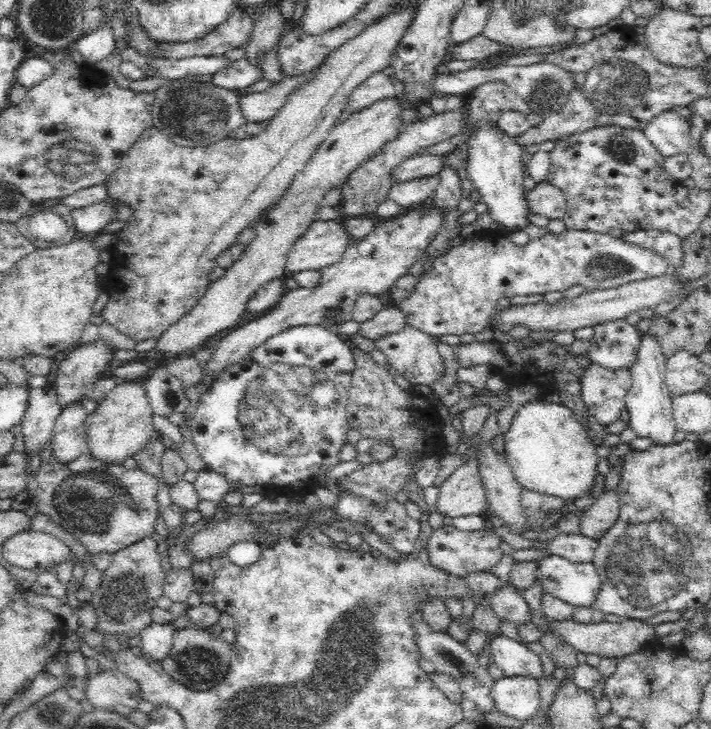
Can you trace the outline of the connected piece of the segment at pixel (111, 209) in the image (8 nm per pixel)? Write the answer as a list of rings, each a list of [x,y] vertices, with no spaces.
[[[104,200],[89,204],[71,212],[75,229],[89,237],[94,237],[113,221],[117,204]]]

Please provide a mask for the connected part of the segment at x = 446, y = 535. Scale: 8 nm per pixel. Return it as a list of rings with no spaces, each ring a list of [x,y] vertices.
[[[442,526],[436,529],[428,541],[427,550],[430,563],[459,577],[471,572],[489,571],[502,559],[500,550],[501,538],[495,529],[483,529],[477,531],[461,531],[453,526]]]

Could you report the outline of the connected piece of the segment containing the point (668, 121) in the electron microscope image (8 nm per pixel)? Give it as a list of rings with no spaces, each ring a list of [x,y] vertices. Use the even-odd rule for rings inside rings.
[[[666,110],[650,119],[644,135],[664,158],[676,154],[688,155],[691,150],[691,123],[675,111]]]

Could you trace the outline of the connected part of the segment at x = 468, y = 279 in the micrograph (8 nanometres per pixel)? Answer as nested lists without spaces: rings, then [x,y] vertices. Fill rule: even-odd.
[[[564,230],[560,234],[546,232],[541,237],[530,239],[525,245],[515,245],[504,233],[482,232],[464,239],[461,245],[451,248],[439,256],[431,265],[431,271],[420,277],[412,294],[398,304],[408,325],[433,336],[444,334],[476,334],[488,328],[489,316],[498,307],[498,300],[504,297],[545,295],[547,292],[564,292],[574,285],[582,285],[586,291],[601,291],[617,288],[628,282],[657,278],[671,272],[666,257],[654,250],[630,244],[614,235],[599,232]]]

